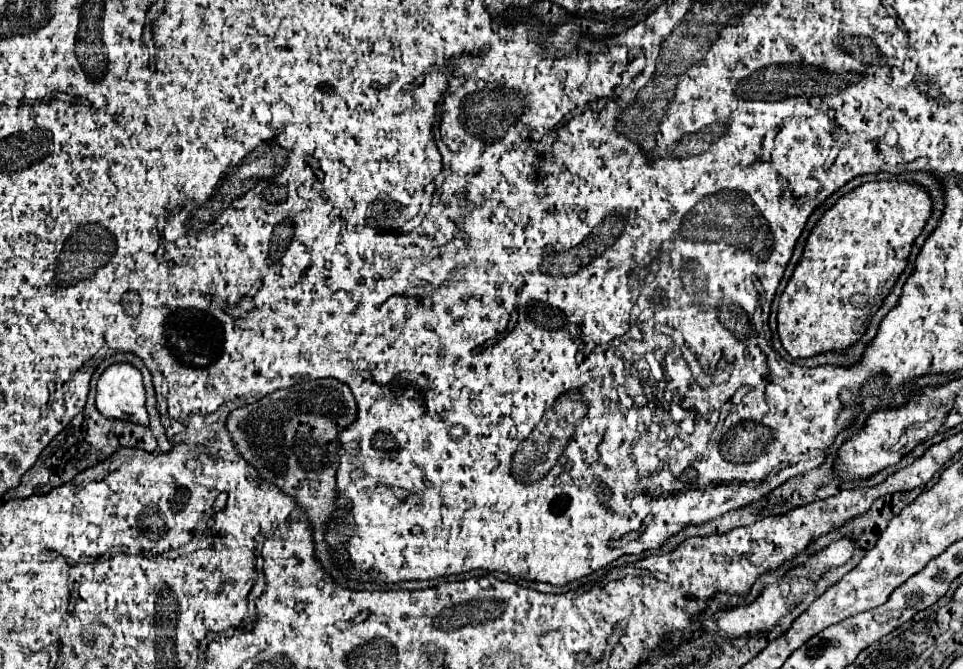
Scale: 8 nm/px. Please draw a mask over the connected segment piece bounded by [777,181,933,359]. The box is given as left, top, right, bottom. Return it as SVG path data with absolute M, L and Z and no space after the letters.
M907 181L863 183L855 191L843 195L815 225L807 239L807 247L779 299L779 339L793 359L807 359L819 353L845 353L865 331L853 331L857 323L865 323L891 293L895 281L907 267L907 257L915 239L925 229L933 213L933 201L923 185Z

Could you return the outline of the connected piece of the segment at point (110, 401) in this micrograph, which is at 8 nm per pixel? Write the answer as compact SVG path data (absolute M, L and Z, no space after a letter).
M129 363L111 365L97 381L97 409L107 419L149 427L145 387L139 369Z

